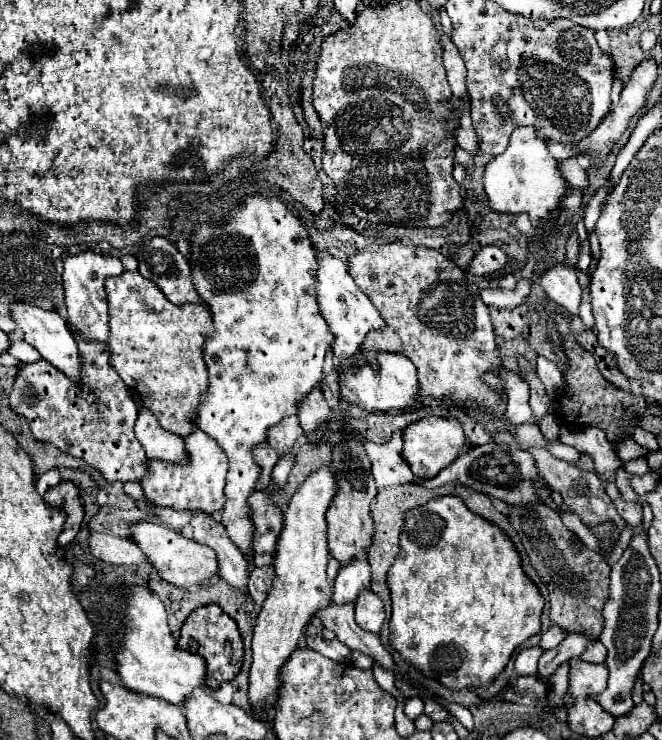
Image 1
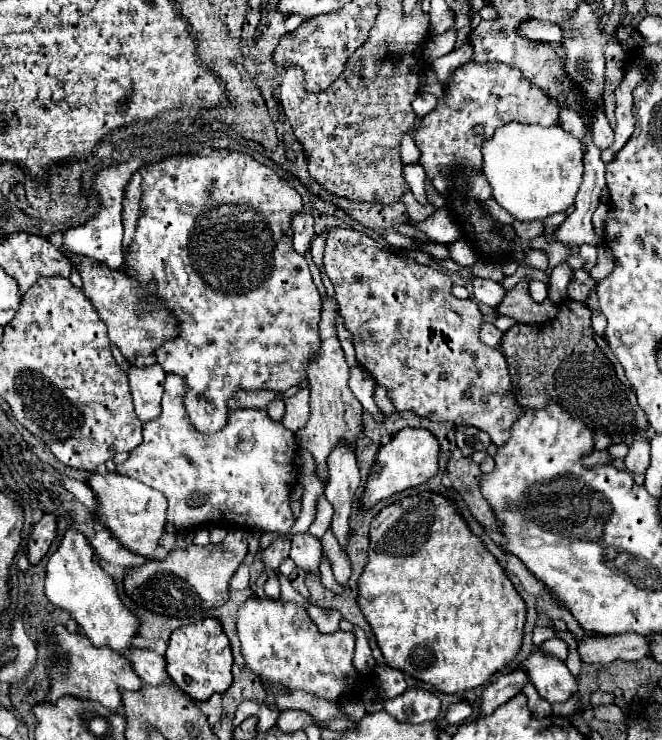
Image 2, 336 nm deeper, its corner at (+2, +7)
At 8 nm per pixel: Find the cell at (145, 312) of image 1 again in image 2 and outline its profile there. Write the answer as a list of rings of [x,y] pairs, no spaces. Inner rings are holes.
[[[63,244],[59,246],[59,250],[75,264],[77,272],[81,274],[81,278],[83,278],[83,292],[89,298],[89,302],[95,306],[99,318],[105,322],[107,332],[109,332],[109,340],[121,348],[123,356],[131,364],[135,364],[135,366],[155,364],[157,362],[155,356],[153,356],[155,346],[161,346],[163,340],[175,336],[177,322],[175,322],[175,318],[171,318],[171,314],[167,314],[167,310],[163,310],[163,306],[157,306],[157,310],[151,312],[151,314],[143,314],[143,316],[135,314],[135,302],[145,292],[149,292],[151,286],[145,290],[137,282],[131,282],[131,278],[127,278],[125,272],[107,270],[103,264],[99,264],[95,260],[71,254],[71,252],[67,252],[67,248]]]

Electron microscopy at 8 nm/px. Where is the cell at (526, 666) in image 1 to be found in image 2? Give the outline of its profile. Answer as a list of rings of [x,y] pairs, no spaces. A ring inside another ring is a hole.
[[[551,638],[551,640],[547,640],[541,648],[543,648],[543,650],[549,650],[551,654],[555,654],[555,656],[561,658],[561,660],[567,660],[569,648],[567,648],[567,644],[565,644],[563,640],[559,640],[559,638]]]

